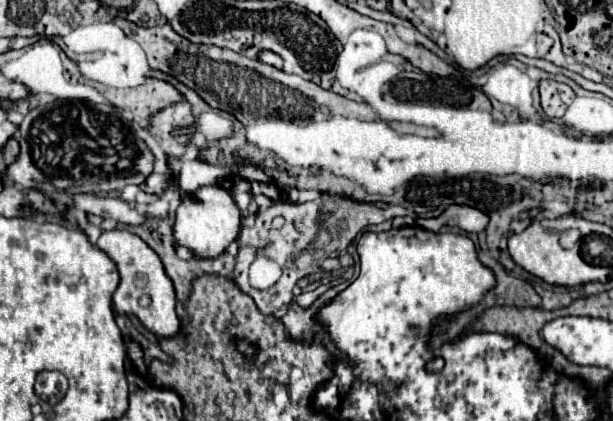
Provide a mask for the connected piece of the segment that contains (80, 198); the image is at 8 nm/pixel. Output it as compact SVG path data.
M79 193L79 195L73 195L73 205L71 207L81 209L85 213L93 213L93 215L101 215L101 217L111 217L115 221L129 223L129 225L139 225L139 223L145 221L145 215L133 211L127 203L123 203L119 199L111 199L111 197Z

